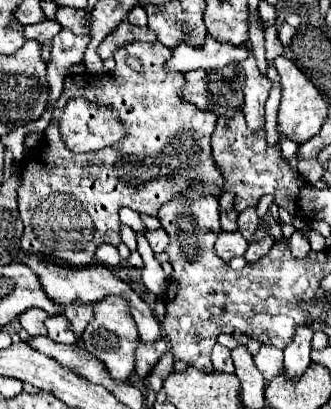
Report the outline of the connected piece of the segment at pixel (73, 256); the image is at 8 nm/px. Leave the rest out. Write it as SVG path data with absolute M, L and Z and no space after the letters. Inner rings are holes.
M131 43L121 47L115 53L115 69L111 73L105 73L103 77L93 77L89 73L81 75L67 75L63 95L55 103L53 117L49 127L43 133L43 139L35 149L27 149L23 161L21 161L21 187L19 187L19 215L25 223L25 233L21 237L21 247L27 253L37 253L49 259L63 259L71 265L91 265L95 249L101 243L121 243L121 221L119 221L119 209L131 207L133 211L157 217L161 205L169 203L171 199L183 195L189 191L193 183L203 185L203 193L211 193L213 197L221 197L225 177L221 175L217 163L211 155L211 135L217 123L217 117L211 111L201 111L195 105L189 105L187 101L181 101L179 91L185 83L183 73L169 73L165 69L165 61L169 61L169 49L155 43ZM135 55L143 61L143 73L129 71L125 57ZM71 97L85 97L98 105L113 107L119 111L121 121L127 125L129 135L113 145L105 147L101 151L89 151L89 153L71 153L65 143L59 137L59 125L57 119L61 117L61 105L65 105Z

